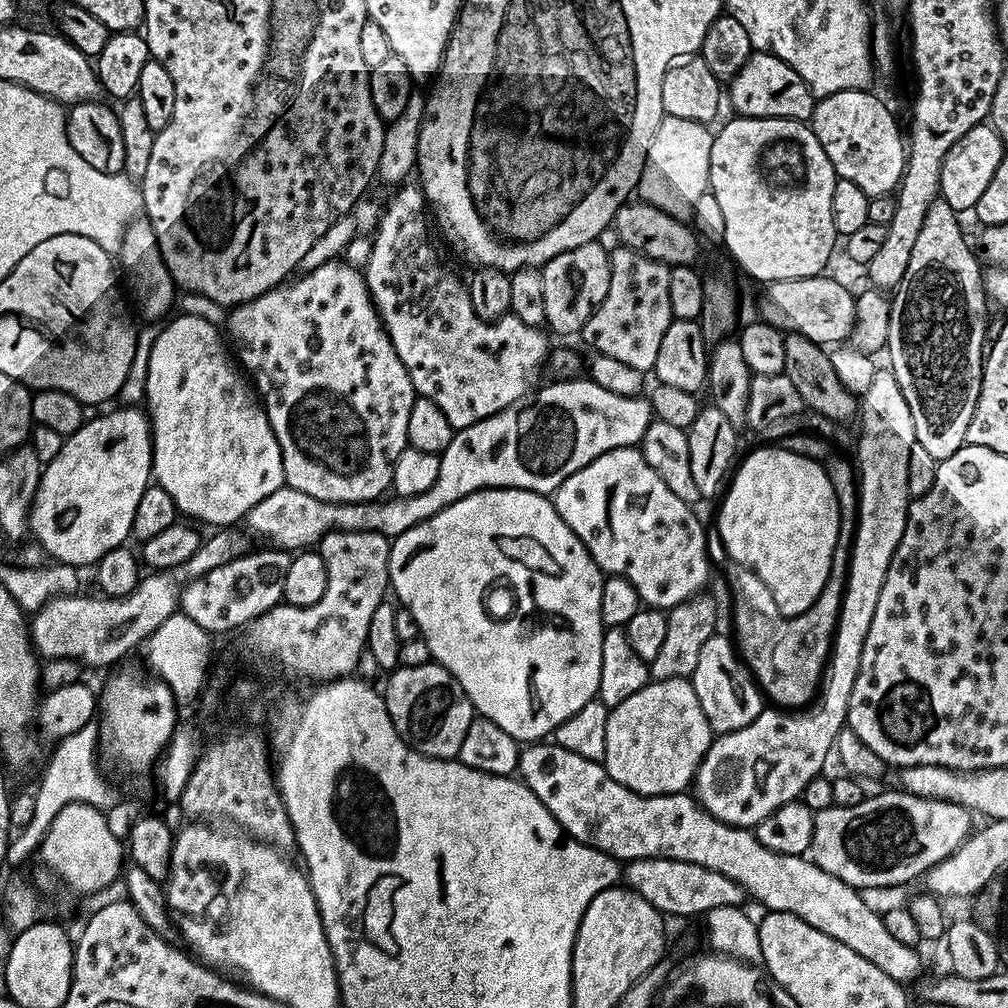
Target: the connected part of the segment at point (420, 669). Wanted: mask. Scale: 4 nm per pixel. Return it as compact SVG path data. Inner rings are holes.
M429 662L422 666L397 667L387 673L388 681L382 687L386 710L394 722L400 737L414 750L430 758L455 760L462 750L462 741L474 709L470 698L458 686L458 682L442 665Z

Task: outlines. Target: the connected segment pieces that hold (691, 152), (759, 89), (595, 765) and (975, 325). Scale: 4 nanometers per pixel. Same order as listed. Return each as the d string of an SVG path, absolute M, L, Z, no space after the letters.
M664 116L660 124L666 124L666 158L646 158L638 196L643 203L687 221L694 210L694 202L708 191L710 146L714 132L709 125L690 122L690 118Z
M753 51L752 57L738 70L738 74L726 88L726 100L732 103L736 116L753 116L754 118L786 118L787 120L811 121L812 111L817 97L798 78L798 70L786 66L782 58L772 52Z
M532 742L521 751L518 765L519 779L524 785L554 814L554 818L564 827L568 835L578 842L589 844L591 848L602 850L606 854L615 856L621 862L641 860L642 858L666 858L678 862L694 862L706 870L718 870L718 874L726 874L738 886L744 888L749 897L752 896L770 912L789 912L802 922L810 922L814 930L822 930L822 934L830 934L830 938L838 938L842 946L850 946L854 954L862 954L878 966L890 978L901 982L909 982L920 972L920 956L917 949L906 942L898 942L898 938L890 935L886 930L886 922L879 911L875 912L861 893L850 887L842 878L834 878L826 874L807 855L791 856L778 854L774 850L766 850L762 842L758 842L755 831L730 826L718 818L714 818L700 807L691 795L675 792L669 796L640 796L634 790L614 782L599 760L582 758L582 754L574 754L554 742Z
M939 198L933 202L930 210L926 210L926 218L922 218L922 230L918 230L914 250L910 253L910 266L906 266L906 274L890 298L887 367L894 378L898 378L902 398L906 398L906 406L910 406L916 442L938 462L950 458L950 454L966 444L966 430L970 426L970 418L974 418L978 394L982 390L982 370L989 339L990 301L984 290L984 272L980 268L982 260L974 248L972 253L960 229L960 220L950 202Z

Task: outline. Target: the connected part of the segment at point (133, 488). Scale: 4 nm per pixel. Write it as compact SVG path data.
M136 406L119 407L114 409L109 416L96 416L93 420L91 417L73 436L65 439L62 450L58 450L58 455L49 464L43 465L40 474L40 485L34 494L34 502L28 515L28 527L31 535L33 537L36 535L37 542L52 555L49 557L57 564L72 564L77 570L83 569L83 564L95 566L99 564L101 558L106 554L110 554L114 549L121 547L125 543L124 539L127 541L132 535L134 513L138 510L138 501L142 499L142 494L148 489L148 485L152 480L152 425L147 411Z

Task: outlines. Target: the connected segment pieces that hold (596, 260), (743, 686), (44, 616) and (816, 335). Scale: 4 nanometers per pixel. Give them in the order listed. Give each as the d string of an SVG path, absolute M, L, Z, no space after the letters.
M593 242L586 246L578 246L574 250L566 250L558 254L558 258L550 258L550 262L542 265L542 283L544 301L546 302L546 325L553 333L560 336L572 336L583 333L586 322L598 310L602 298L610 290L610 274L612 273L612 257L609 249L603 248L603 243Z
M723 634L706 638L706 643L698 654L698 666L694 666L690 679L694 686L694 694L698 694L702 714L706 714L706 722L710 722L713 733L742 730L742 726L750 726L750 722L754 722L754 718L758 718L758 714L766 707L766 700L760 691L760 685L753 680L752 673L748 671L748 665L740 659L735 643L729 637L727 640Z
M224 526L213 531L216 533L201 542L198 550L194 550L192 557L186 558L182 566L149 571L138 587L125 596L73 594L46 602L30 620L32 647L41 657L50 660L70 658L92 668L119 665L119 660L127 652L134 651L139 644L141 647L154 630L166 622L166 618L178 611L183 585L197 580L202 574L210 574L210 570L218 566L226 566L226 562L234 562L234 558L249 555L249 533L240 530L236 526Z
M828 274L773 280L765 288L768 289L760 296L759 319L763 323L785 334L802 334L802 338L821 346L840 346L851 337L856 324L856 296Z

